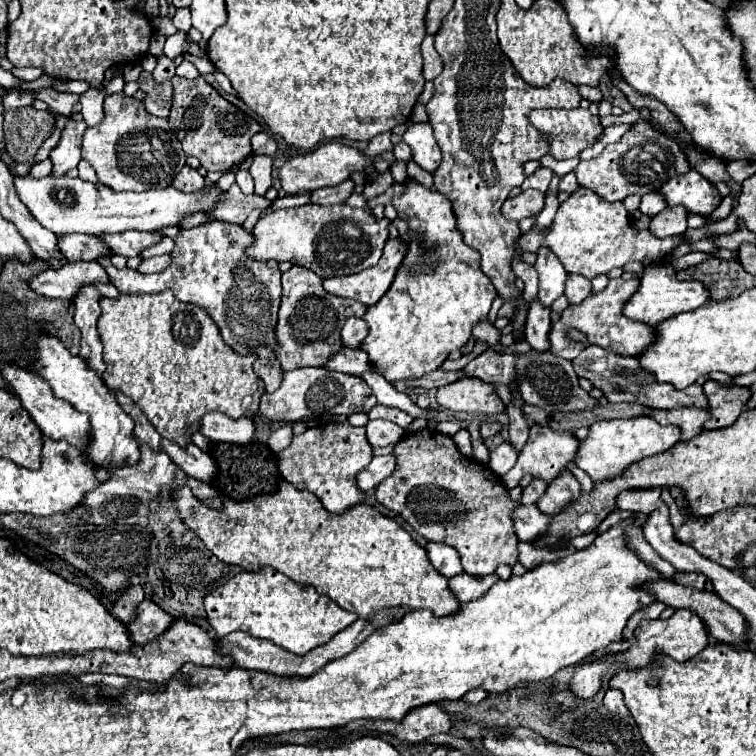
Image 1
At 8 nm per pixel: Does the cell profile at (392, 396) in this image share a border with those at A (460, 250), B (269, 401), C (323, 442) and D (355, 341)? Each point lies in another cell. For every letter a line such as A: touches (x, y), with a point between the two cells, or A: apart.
A: touches (386, 379)
B: touches (370, 388)
C: apart
D: apart

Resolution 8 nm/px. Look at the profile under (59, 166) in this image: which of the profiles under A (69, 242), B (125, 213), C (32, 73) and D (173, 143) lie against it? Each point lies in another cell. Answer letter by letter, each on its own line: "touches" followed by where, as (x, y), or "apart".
A: apart
B: touches (58, 176)
C: apart
D: touches (81, 144)

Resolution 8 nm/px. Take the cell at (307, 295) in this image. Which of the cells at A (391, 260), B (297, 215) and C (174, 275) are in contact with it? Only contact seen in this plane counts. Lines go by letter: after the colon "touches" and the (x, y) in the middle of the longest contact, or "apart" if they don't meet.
A: touches (342, 297)
B: touches (309, 270)
C: touches (276, 324)

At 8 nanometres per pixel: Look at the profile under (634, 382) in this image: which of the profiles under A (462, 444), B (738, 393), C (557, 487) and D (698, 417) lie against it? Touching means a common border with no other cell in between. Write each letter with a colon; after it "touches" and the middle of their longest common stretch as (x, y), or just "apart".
A: apart
B: touches (705, 397)
C: apart
D: touches (681, 407)

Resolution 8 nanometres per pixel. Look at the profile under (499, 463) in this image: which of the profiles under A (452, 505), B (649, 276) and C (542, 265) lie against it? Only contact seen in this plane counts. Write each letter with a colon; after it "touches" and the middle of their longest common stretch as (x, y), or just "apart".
A: touches (493, 471)
B: apart
C: apart

